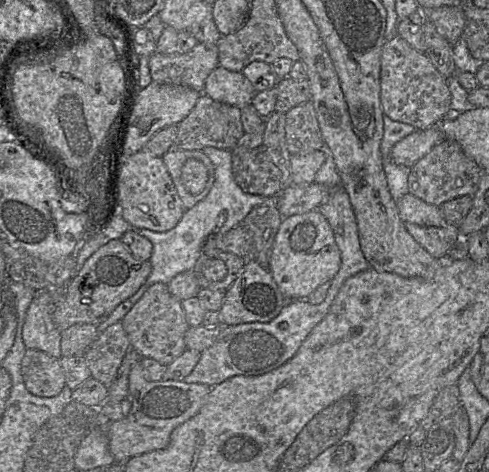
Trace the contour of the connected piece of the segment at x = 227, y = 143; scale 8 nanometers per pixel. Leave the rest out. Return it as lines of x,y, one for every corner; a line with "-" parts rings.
201,94
191,112
178,124
174,148
202,151
205,147
232,150
245,134
241,123
241,108
214,101

